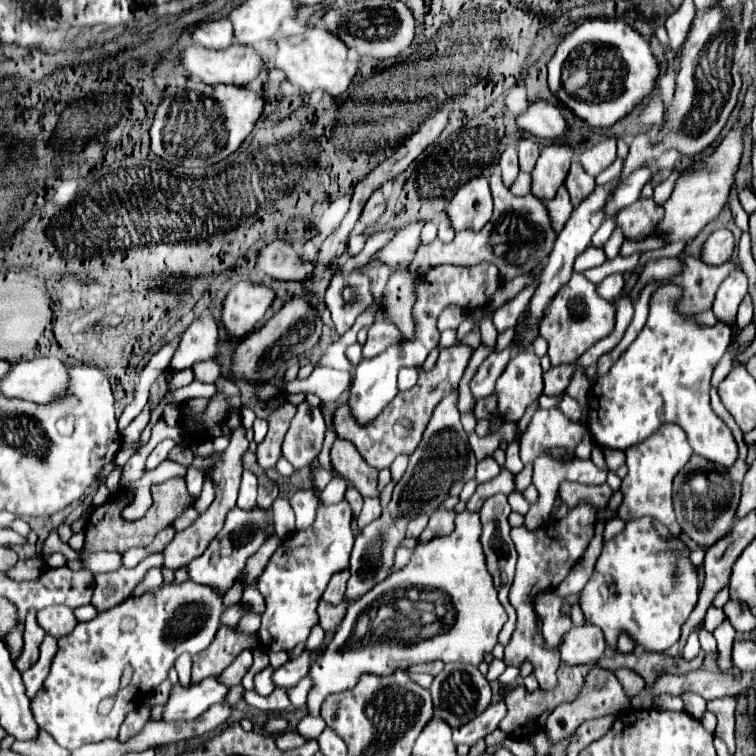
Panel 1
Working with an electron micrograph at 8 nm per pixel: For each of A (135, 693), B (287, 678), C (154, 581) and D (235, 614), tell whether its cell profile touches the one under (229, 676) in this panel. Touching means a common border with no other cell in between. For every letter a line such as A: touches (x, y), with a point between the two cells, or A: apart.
A: apart
B: apart
C: apart
D: apart

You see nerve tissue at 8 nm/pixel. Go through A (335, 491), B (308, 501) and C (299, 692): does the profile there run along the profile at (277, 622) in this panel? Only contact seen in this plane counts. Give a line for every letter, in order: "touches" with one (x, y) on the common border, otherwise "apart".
A: touches (330, 503)
B: touches (313, 520)
C: apart

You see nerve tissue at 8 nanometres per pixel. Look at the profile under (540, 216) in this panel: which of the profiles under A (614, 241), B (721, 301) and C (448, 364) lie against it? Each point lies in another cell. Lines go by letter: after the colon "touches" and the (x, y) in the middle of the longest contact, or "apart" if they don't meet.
A: apart
B: apart
C: apart

